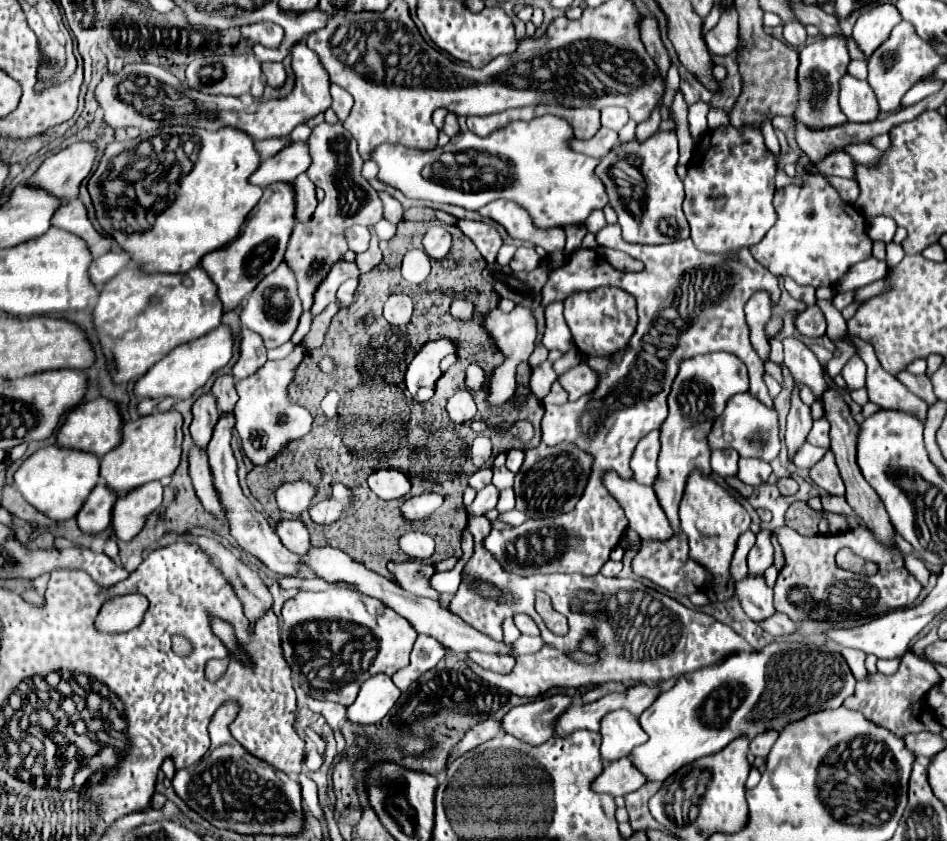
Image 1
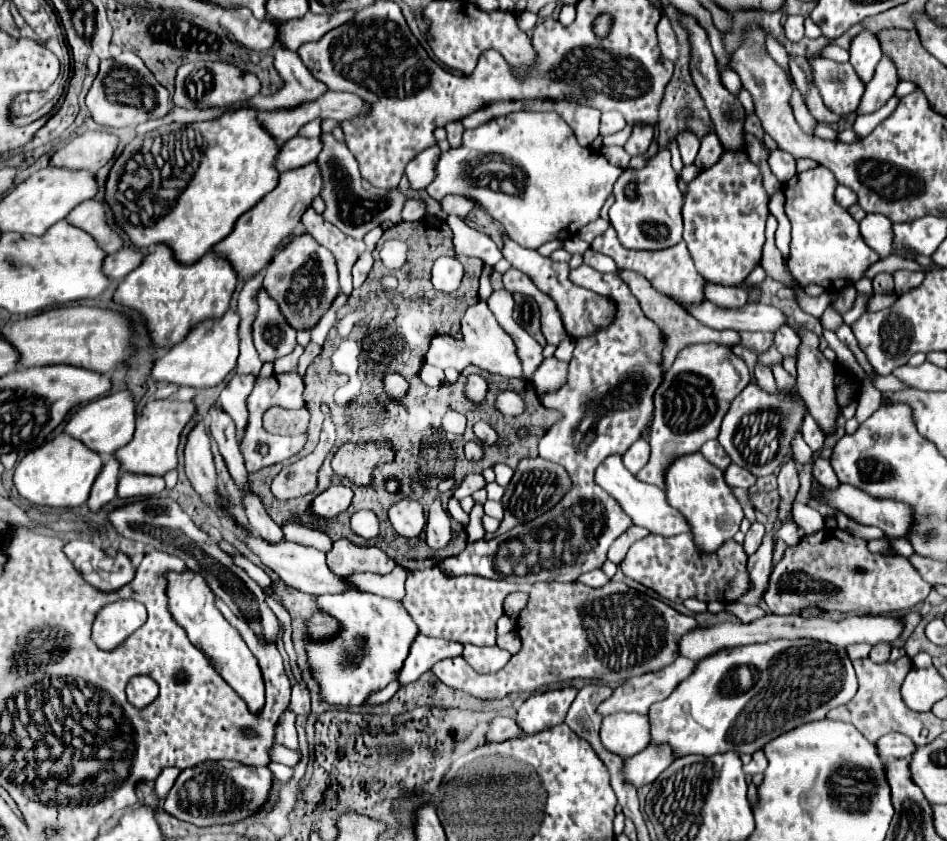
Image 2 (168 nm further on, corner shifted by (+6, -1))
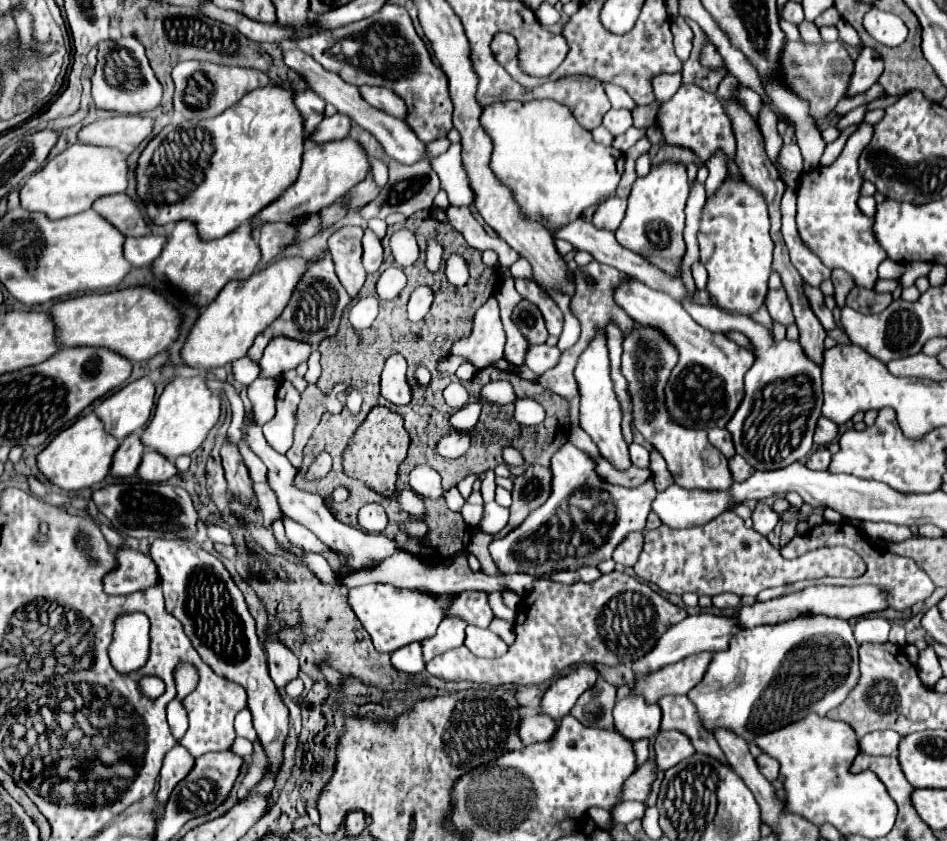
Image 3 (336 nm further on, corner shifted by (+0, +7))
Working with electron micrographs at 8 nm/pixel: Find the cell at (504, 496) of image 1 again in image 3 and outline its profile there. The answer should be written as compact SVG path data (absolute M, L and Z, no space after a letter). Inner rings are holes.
M484 503L484 515L480 521L482 533L498 533L508 523L508 509L500 507L498 503Z

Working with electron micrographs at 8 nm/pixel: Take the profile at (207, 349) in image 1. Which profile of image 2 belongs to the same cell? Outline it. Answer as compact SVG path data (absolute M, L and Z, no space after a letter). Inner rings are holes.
M226 311L216 321L204 321L198 327L192 329L192 333L178 345L174 345L170 351L164 353L164 357L158 357L154 361L154 367L150 371L150 377L154 381L162 383L174 383L178 387L192 387L192 389L208 389L226 379L226 375L236 367L238 359L238 313Z

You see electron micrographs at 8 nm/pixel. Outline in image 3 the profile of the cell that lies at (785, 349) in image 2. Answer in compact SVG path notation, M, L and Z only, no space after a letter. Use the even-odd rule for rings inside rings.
M770 289L766 295L766 307L774 321L780 321L782 325L794 323L792 307L790 307L790 301L788 301L788 295L784 289Z

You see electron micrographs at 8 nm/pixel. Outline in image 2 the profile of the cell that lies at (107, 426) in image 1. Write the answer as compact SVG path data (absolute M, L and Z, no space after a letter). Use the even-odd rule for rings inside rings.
M118 391L80 407L76 413L72 413L64 431L100 455L112 455L120 447L130 443L134 435L134 419L136 413L134 413L134 401L130 391Z

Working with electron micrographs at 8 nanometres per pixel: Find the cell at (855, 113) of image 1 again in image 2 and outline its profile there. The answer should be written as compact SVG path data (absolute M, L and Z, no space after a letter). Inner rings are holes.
M826 57L812 59L810 65L814 73L814 83L826 107L840 117L856 113L866 85L858 79L858 75L854 75L852 65L836 63Z

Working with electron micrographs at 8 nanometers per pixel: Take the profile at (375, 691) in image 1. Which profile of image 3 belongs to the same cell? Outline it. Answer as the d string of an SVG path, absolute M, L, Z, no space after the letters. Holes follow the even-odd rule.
M412 643L408 647L402 647L400 651L394 651L392 665L404 673L422 673L426 669L426 663L422 659L420 643Z

